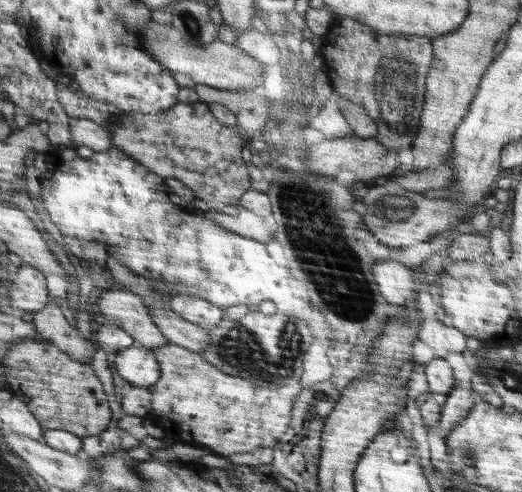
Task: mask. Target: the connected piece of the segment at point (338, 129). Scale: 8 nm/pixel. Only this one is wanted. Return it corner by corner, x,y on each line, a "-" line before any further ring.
333,91
319,113
310,120
310,128
322,132
325,139
333,140
352,135
353,128
347,124
346,117
339,110
339,99
340,96

